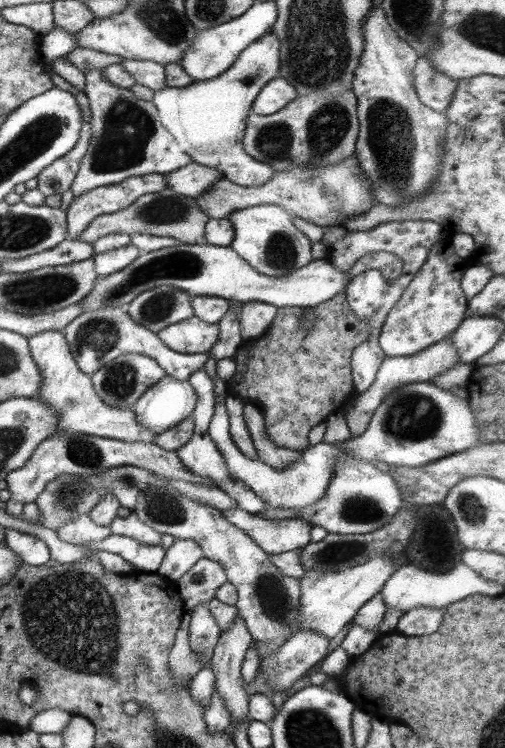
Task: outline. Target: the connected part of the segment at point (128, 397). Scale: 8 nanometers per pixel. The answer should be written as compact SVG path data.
M125 353L113 360L106 359L91 376L91 384L95 395L111 407L132 407L145 389L157 383L164 377L164 372L155 361L145 355L137 353Z

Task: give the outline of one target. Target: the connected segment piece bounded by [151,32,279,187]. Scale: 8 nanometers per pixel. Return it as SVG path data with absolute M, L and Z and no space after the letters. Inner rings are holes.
M269 32L265 36L254 40L239 53L233 64L219 76L204 81L192 81L183 87L163 87L153 91L151 103L157 109L160 123L173 137L177 146L184 152L191 161L217 169L221 176L240 187L259 186L271 175L274 170L267 164L260 163L245 154L242 147L243 135L245 132L247 115L250 113L251 105L255 96L271 78L279 72L279 55L277 37Z

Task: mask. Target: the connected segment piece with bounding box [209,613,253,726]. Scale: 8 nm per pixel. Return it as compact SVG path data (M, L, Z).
M235 613L231 619L229 629L223 629L219 633L219 638L215 647L213 647L212 656L209 659L209 665L216 674L215 687L216 692L222 697L225 707L230 715L230 726L240 724L242 718L248 715L248 695L249 691L242 688L242 678L240 676L241 661L245 656L245 651L253 644L249 631L245 628L245 621Z

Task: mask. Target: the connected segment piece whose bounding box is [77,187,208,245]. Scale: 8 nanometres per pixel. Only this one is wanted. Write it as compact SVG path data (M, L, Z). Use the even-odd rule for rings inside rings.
M165 187L159 192L139 196L128 208L123 208L113 214L100 215L90 220L77 240L94 244L101 236L109 234L150 235L155 237L171 238L179 243L196 244L204 240L204 227L208 217L198 208L193 198L178 196L177 193Z

